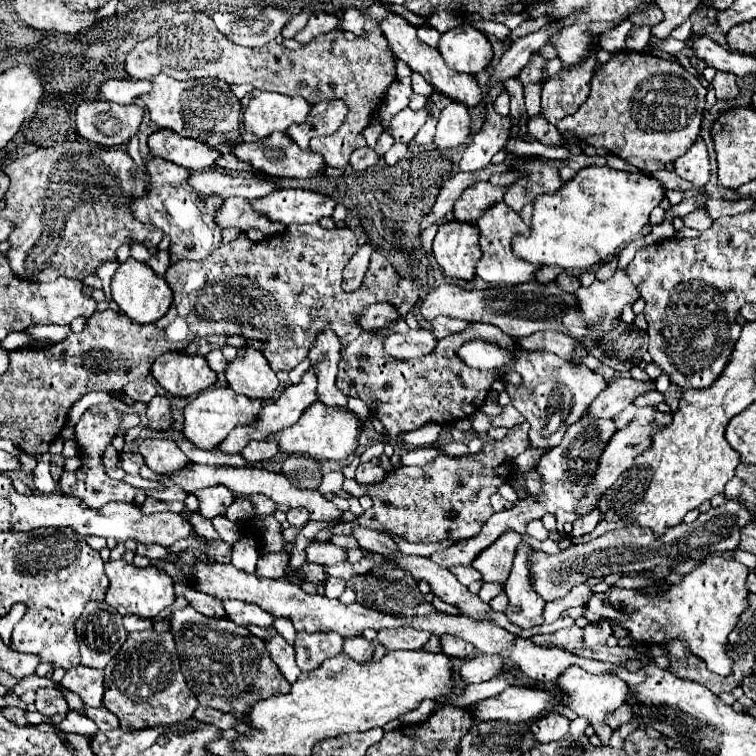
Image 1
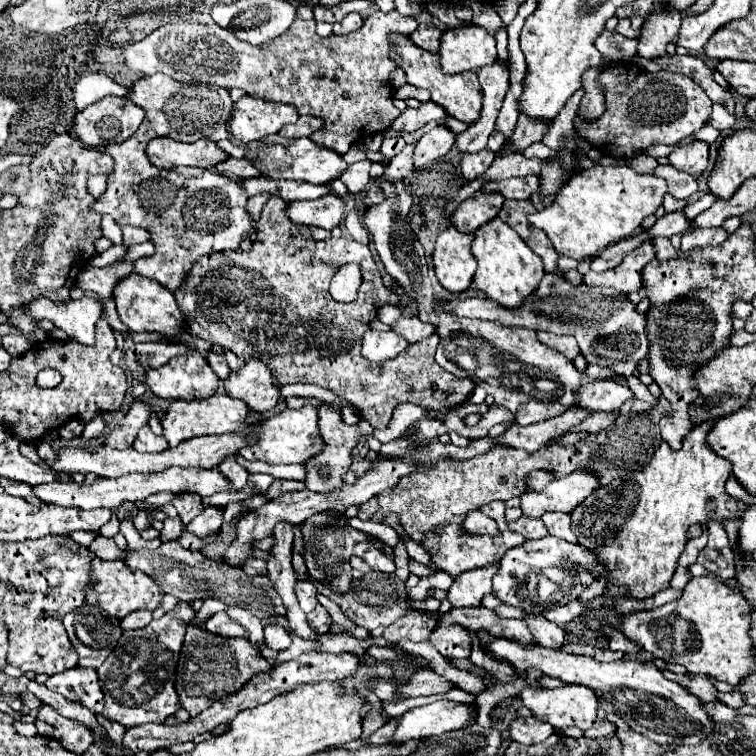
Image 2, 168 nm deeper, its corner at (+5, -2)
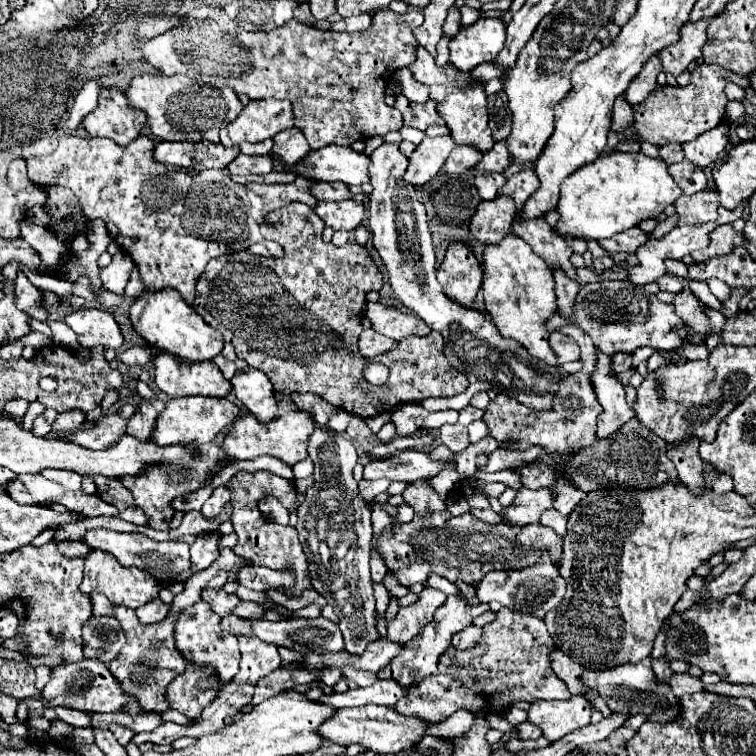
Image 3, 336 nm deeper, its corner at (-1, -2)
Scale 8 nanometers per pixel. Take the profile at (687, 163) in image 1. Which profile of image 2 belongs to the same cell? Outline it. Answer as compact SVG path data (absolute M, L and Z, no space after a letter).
M694 140L692 144L688 146L680 146L680 148L674 148L668 156L670 164L694 178L698 178L706 166L708 166L708 144L706 142L700 142L700 140Z

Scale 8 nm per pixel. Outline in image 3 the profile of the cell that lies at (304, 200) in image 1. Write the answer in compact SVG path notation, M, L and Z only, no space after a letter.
M354 200L342 202L318 202L316 214L324 220L332 230L354 230L366 220L366 210L362 204Z

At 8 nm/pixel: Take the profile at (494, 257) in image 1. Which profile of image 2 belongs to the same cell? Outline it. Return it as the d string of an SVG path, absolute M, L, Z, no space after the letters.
M494 218L494 222L488 222L486 226L482 226L482 230L474 232L472 254L478 262L478 268L474 274L476 288L484 292L488 300L494 300L500 306L510 310L520 308L524 304L524 298L528 298L538 288L544 276L542 258L536 256L522 242L522 238L510 226L506 226L500 218Z

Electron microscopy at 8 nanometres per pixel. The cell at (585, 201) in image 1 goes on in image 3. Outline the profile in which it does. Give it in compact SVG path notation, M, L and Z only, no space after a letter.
M614 152L600 156L562 182L560 202L556 206L560 220L552 230L562 238L612 238L638 226L642 220L656 218L668 204L676 202L680 194L682 190L662 160L648 158L642 152Z

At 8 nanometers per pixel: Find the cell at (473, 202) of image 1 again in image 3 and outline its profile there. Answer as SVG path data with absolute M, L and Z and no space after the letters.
M508 196L484 200L478 204L476 214L472 216L470 234L482 244L498 244L510 232L514 214L514 202Z

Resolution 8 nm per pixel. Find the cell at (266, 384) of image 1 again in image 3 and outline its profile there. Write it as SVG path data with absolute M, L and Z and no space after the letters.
M244 368L244 370L238 370L230 382L232 382L236 398L260 422L268 422L276 418L276 398L266 374L254 368Z

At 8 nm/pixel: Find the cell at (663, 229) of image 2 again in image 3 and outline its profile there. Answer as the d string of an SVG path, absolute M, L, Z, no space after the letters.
M638 226L636 228L632 228L632 230L626 230L624 234L616 234L616 236L612 236L612 238L606 238L604 242L600 242L602 244L602 248L606 250L606 252L634 252L638 246L642 246L644 242L648 242L650 240L650 234L646 234L646 232L642 232Z

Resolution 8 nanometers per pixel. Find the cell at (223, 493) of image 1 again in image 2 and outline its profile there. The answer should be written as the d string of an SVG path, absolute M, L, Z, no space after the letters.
M206 506L202 510L200 516L196 516L188 526L186 530L196 534L198 538L208 538L210 534L216 534L222 526L222 512L216 510L214 506Z

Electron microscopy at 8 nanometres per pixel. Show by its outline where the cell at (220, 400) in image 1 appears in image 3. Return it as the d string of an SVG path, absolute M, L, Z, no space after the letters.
M206 396L172 398L156 420L156 430L152 434L152 440L158 446L212 442L220 432L228 432L232 428L232 422L236 422L236 418L240 418L240 408L228 398L206 398Z

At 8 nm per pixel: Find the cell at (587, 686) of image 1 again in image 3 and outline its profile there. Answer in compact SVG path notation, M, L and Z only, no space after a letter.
M572 696L570 700L534 700L528 710L528 720L542 728L550 742L590 724L592 704L588 698Z

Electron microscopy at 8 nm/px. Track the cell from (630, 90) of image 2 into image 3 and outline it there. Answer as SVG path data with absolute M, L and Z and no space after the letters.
M698 64L692 70L692 78L686 86L662 86L654 90L646 102L640 106L632 106L634 110L634 132L640 140L646 140L654 146L664 146L670 142L688 142L704 134L706 130L716 128L720 122L724 122L724 110L726 110L726 84L738 84L748 88L748 80L738 74L728 74L728 70L720 70L720 66L712 64Z

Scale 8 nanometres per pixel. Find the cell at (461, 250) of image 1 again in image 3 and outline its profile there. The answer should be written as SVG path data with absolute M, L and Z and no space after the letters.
M450 242L446 258L438 268L444 294L458 304L470 304L482 286L482 268L474 250L464 242Z

